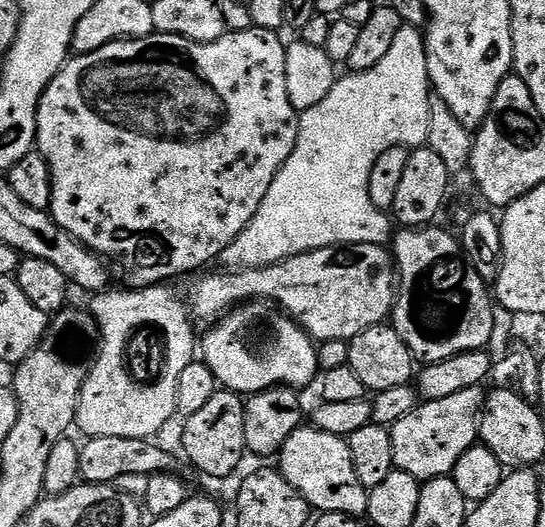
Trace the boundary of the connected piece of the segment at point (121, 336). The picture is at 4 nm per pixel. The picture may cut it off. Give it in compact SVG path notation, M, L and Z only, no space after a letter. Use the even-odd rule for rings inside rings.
M166 284L156 286L145 286L142 290L133 288L107 288L95 293L94 298L88 303L88 309L94 315L96 323L96 334L102 337L102 351L97 351L90 367L90 375L84 380L82 395L78 401L78 417L76 419L76 430L86 438L96 436L128 436L129 438L144 438L147 440L155 437L157 430L166 426L170 417L175 417L178 405L176 404L176 384L180 384L180 372L188 368L190 362L196 358L196 334L194 338L194 326L191 311L187 303L182 302L170 291L171 287ZM143 328L157 328L164 333L170 334L170 371L166 378L162 378L162 386L154 386L154 390L138 390L138 386L130 386L130 378L122 374L126 366L126 345L130 343L130 337L135 330Z

